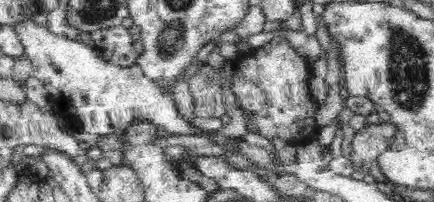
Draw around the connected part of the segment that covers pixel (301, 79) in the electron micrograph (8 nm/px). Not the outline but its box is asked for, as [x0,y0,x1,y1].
[231,36,318,142]

